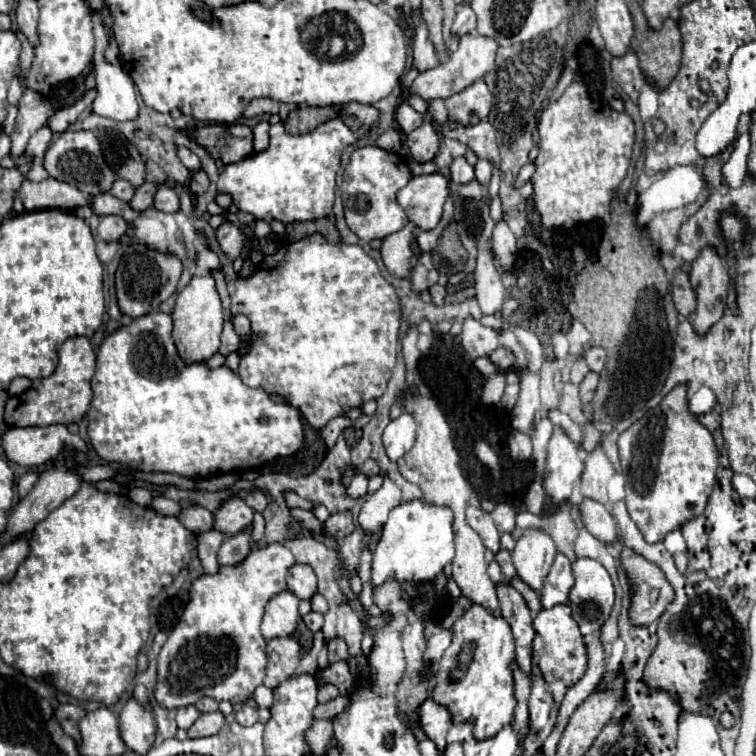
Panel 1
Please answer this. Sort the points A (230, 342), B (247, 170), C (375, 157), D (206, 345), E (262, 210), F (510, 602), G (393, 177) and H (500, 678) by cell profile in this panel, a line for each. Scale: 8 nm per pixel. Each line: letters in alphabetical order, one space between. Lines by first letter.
A
B E
C G
D
F
H

